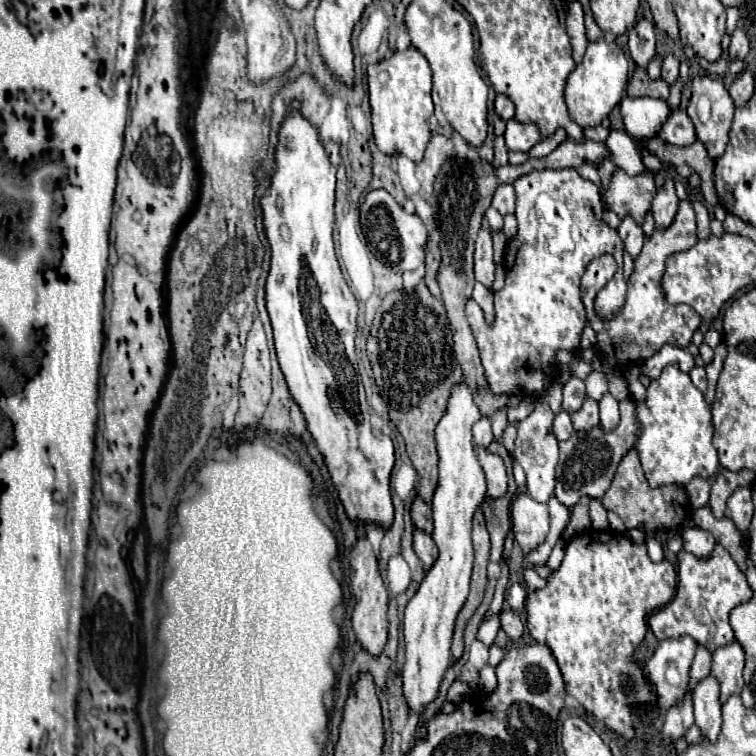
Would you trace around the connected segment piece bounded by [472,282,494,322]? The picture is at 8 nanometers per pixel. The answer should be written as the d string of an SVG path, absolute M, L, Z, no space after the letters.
M476 282L474 286L474 294L472 298L476 300L476 304L484 310L484 318L488 318L488 322L492 322L494 318L494 306L492 306L492 292L488 288L484 288L480 282Z

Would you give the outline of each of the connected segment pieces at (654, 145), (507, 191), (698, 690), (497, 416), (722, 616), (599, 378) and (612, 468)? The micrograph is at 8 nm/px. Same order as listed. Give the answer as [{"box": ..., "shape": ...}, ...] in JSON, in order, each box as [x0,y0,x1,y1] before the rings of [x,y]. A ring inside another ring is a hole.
[{"box":[646,138,718,206],"shape":[[[650,138],[650,140],[646,140],[646,146],[654,154],[658,154],[658,158],[664,164],[674,166],[680,176],[698,174],[700,180],[702,180],[700,192],[702,192],[704,200],[710,206],[716,206],[718,204],[716,190],[714,190],[714,180],[712,180],[714,160],[708,156],[708,152],[704,150],[704,144],[702,142],[694,142],[688,148],[676,148],[676,146],[664,144],[660,138]]]},{"box":[492,184,514,214],"shape":[[[500,184],[496,194],[494,194],[494,200],[492,200],[492,206],[502,214],[514,214],[514,188],[512,184]]]},{"box":[694,676,722,742],"shape":[[[706,676],[694,686],[694,718],[696,726],[702,730],[710,742],[716,742],[722,724],[722,702],[720,702],[720,682]]]},{"box":[492,406,508,440],"shape":[[[502,406],[502,408],[498,408],[494,414],[492,414],[492,430],[494,430],[494,436],[496,436],[496,440],[502,436],[502,432],[504,432],[504,428],[506,428],[506,424],[508,424],[508,418],[506,418],[506,410],[508,410],[508,406]]]},{"box":[648,544,754,650],"shape":[[[718,544],[714,554],[708,560],[698,560],[688,552],[678,554],[678,590],[676,596],[656,614],[650,616],[648,624],[658,640],[678,638],[682,634],[692,636],[698,644],[704,644],[708,650],[716,650],[718,646],[730,644],[734,640],[732,626],[728,622],[728,614],[748,602],[754,590],[746,582],[744,572],[736,566],[732,556]]]},{"box":[586,374,608,398],"shape":[[[588,374],[586,378],[586,388],[590,390],[588,394],[594,398],[600,398],[602,394],[608,392],[608,385],[604,374]]]},{"box":[556,398,638,508],"shape":[[[628,398],[620,404],[620,422],[614,430],[604,430],[602,426],[574,432],[568,440],[560,442],[560,462],[556,468],[556,498],[572,508],[580,496],[602,498],[612,484],[620,458],[634,446],[638,436],[638,426],[634,420],[634,402]]]}]

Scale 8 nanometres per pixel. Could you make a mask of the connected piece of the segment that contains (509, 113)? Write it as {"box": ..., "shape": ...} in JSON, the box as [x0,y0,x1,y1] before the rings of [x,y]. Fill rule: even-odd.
{"box":[494,94,516,120],"shape":[[[498,94],[498,96],[496,96],[494,110],[496,110],[496,114],[500,114],[504,120],[514,120],[516,106],[512,106],[512,100],[510,100],[506,94]]]}

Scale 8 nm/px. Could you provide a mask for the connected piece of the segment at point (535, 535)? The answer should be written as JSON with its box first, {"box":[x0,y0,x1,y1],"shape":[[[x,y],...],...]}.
{"box":[510,494,548,552],"shape":[[[518,494],[510,508],[514,540],[524,552],[542,544],[548,536],[548,506],[532,500],[528,494]]]}

